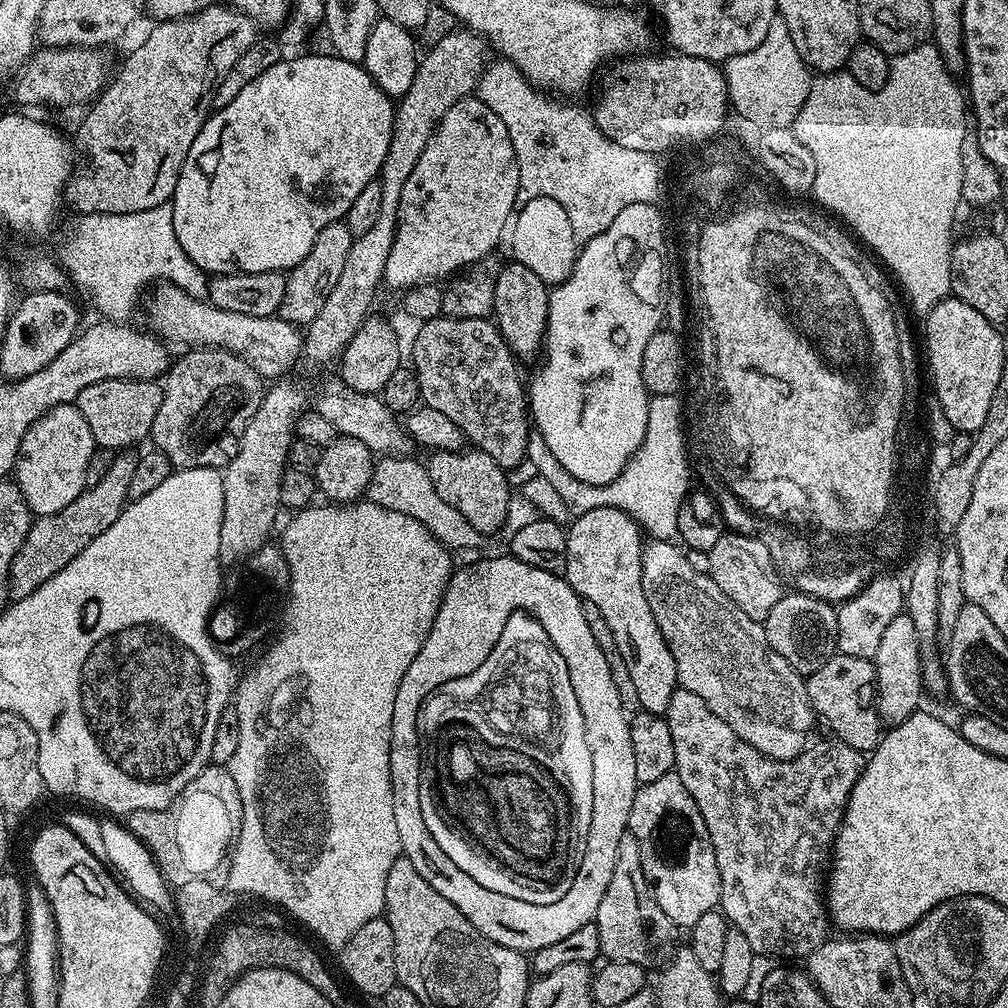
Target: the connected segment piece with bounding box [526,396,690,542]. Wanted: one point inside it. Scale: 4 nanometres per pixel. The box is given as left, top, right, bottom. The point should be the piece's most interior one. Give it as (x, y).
(660, 467)

